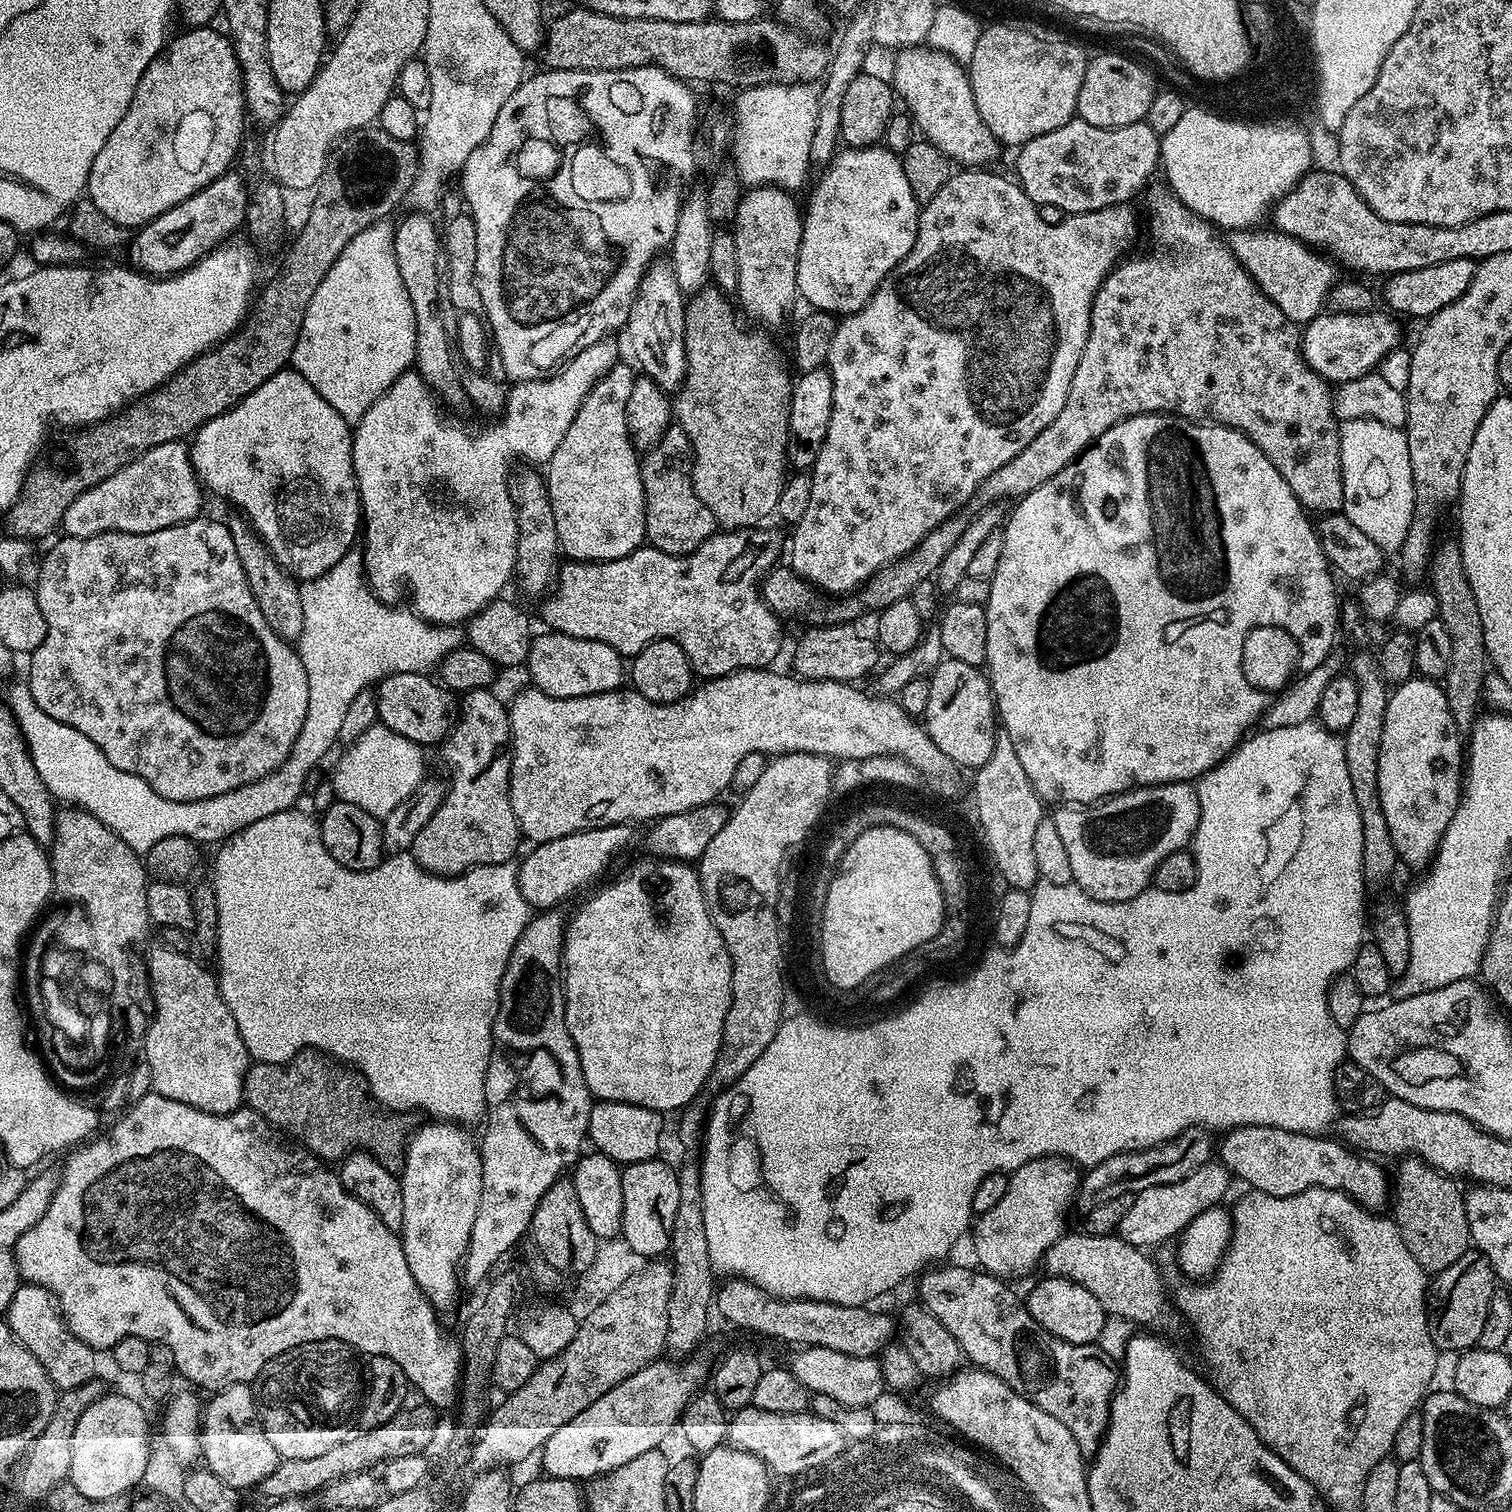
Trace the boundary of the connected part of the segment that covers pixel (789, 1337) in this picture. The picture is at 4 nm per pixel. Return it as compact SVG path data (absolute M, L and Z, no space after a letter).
M728 1278L724 1285L719 1285L714 1296L714 1308L721 1312L732 1324L740 1328L749 1328L752 1332L761 1332L772 1340L781 1340L784 1344L807 1346L809 1348L829 1348L838 1350L842 1354L850 1354L854 1358L863 1356L875 1357L877 1353L893 1343L898 1332L898 1324L884 1312L871 1312L871 1307L851 1308L822 1302L821 1300L778 1300L774 1296L767 1296L758 1286L748 1280Z

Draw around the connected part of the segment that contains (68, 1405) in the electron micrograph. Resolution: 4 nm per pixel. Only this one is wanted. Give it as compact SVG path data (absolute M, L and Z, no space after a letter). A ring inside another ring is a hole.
M100 1378L87 1380L82 1386L71 1388L65 1392L60 1392L56 1398L54 1414L50 1422L42 1430L42 1434L37 1440L32 1441L28 1451L24 1453L19 1461L16 1472L16 1488L20 1491L20 1496L24 1500L43 1501L59 1484L68 1480L70 1470L70 1446L72 1445L72 1435L74 1426L78 1418L94 1402L98 1402L106 1394L106 1388Z

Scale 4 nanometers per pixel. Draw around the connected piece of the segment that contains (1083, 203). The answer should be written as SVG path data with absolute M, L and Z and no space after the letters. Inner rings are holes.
M1073 118L1070 122L1066 122L1066 126L1058 126L1058 130L1050 130L1050 134L1042 134L1038 138L1034 138L1030 142L1026 142L1025 144L1019 145L1018 151L1020 152L1016 156L1016 173L1014 173L1015 179L1018 181L1020 189L1023 190L1026 195L1034 201L1037 206L1041 204L1045 204L1046 206L1058 206L1065 214L1075 214L1078 212L1093 212L1094 210L1102 210L1103 208L1109 208L1110 206L1114 206L1115 204L1128 204L1131 201L1131 196L1135 194L1135 192L1140 192L1144 188L1144 183L1147 182L1148 179L1151 178L1152 175L1157 175L1158 165L1160 164L1160 136L1154 129L1149 126L1147 122L1141 122L1138 124L1131 124L1130 126L1122 126L1121 128L1099 128L1098 126L1090 126L1090 122L1086 122L1085 120L1079 118Z

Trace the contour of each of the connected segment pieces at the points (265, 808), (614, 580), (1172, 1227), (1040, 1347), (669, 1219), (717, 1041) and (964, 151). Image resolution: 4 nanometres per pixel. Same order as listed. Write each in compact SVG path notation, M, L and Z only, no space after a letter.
M359 551L347 552L342 562L326 570L326 574L313 580L303 581L299 587L305 621L298 639L298 651L302 666L306 670L308 705L306 722L302 722L302 730L290 754L282 762L282 766L274 769L269 776L263 776L260 780L250 782L238 790L218 794L214 798L194 802L167 800L142 778L126 774L114 767L106 758L106 754L102 754L102 750L98 750L98 746L94 746L94 742L86 738L86 734L78 734L74 726L66 726L50 718L50 714L46 714L46 710L42 710L38 702L34 702L27 683L20 682L9 690L6 703L20 724L20 734L34 762L34 770L38 770L42 782L52 791L53 797L65 805L79 806L83 811L94 814L94 818L98 818L108 828L112 828L114 834L118 834L118 838L122 838L122 842L126 842L126 846L130 846L130 850L138 854L148 853L154 842L162 842L162 838L171 836L188 836L193 842L199 842L201 845L212 843L215 845L217 842L227 840L229 836L237 836L239 832L246 830L246 826L259 822L261 818L270 818L270 814L289 811L295 805L292 803L303 794L308 775L319 766L320 759L332 747L337 747L346 710L350 702L354 702L356 695L371 689L386 676L407 672L431 673L440 665L442 658L446 658L446 654L450 654L456 648L465 647L466 632L463 627L429 624L417 616L411 607L400 608L401 606L381 602L368 586L364 575L364 561Z
M738 528L735 530L720 530L711 536L698 550L694 550L685 556L675 556L666 554L662 550L651 546L641 546L633 550L628 556L623 556L617 560L597 560L595 562L585 562L574 560L564 562L559 565L558 583L554 591L543 601L544 605L540 608L540 616L545 620L547 627L554 632L561 632L574 638L583 640L597 640L606 646L610 646L615 652L619 652L625 658L638 655L649 644L655 640L672 640L686 654L686 658L692 664L692 671L697 677L711 678L714 676L729 676L739 668L758 668L771 665L771 660L780 652L780 624L781 617L771 612L764 605L764 598L760 594L760 585L765 576L772 571L776 560L780 556L780 540L772 532L760 532L764 530L753 530L750 528Z
M1209 1162L1178 1182L1150 1186L1150 1190L1137 1192L1132 1197L1130 1210L1126 1210L1126 1218L1122 1218L1118 1235L1143 1250L1151 1250L1155 1244L1164 1244L1171 1236L1172 1239L1179 1237L1194 1217L1221 1203L1220 1199L1228 1192L1228 1180L1230 1181L1230 1173L1223 1164Z
M932 1266L927 1269L919 1277L920 1280L920 1297L919 1303L930 1314L934 1314L934 1318L938 1318L938 1322L942 1322L942 1326L946 1326L946 1330L950 1330L950 1334L954 1334L954 1342L958 1342L961 1353L965 1357L968 1356L973 1360L977 1369L988 1372L991 1376L996 1376L1002 1382L1006 1382L1006 1386L1010 1386L1016 1393L1029 1400L1034 1406L1038 1406L1042 1410L1046 1410L1046 1414L1050 1414L1054 1418L1058 1418L1058 1422L1062 1422L1062 1426L1066 1426L1066 1430L1070 1430L1070 1434L1074 1434L1074 1442L1078 1442L1080 1451L1085 1454L1095 1453L1100 1447L1100 1442L1104 1438L1104 1431L1108 1429L1108 1415L1112 1409L1112 1397L1116 1395L1118 1387L1118 1368L1114 1365L1113 1357L1108 1356L1096 1344L1075 1344L1074 1342L1066 1342L1060 1340L1057 1336L1051 1336L1049 1332L1042 1326L1038 1326L1038 1322L1034 1322L1034 1318L1027 1310L1025 1301L1020 1300L1007 1288L1003 1279L997 1278L983 1270L975 1270L971 1272L968 1268L940 1268L944 1266Z
M663 1159L647 1160L629 1164L621 1171L622 1178L622 1226L620 1236L630 1244L631 1249L645 1258L660 1258L669 1251L672 1243L674 1214L678 1214L678 1172L674 1167L663 1164Z
M656 862L652 869L636 868L629 876L624 876L621 880L606 885L601 892L594 893L588 904L582 905L573 914L572 920L570 916L567 921L564 930L562 975L566 1026L578 1050L586 1086L597 1101L626 1102L661 1114L669 1114L668 1112L676 1111L679 1113L689 1107L695 1101L692 1099L700 1091L705 1091L710 1074L714 1070L714 1062L718 1058L718 1050L722 1046L722 1030L732 1001L732 963L726 950L726 942L722 942L722 934L718 934L718 926L714 926L712 916L708 913L708 903L700 885L700 873L691 863Z
M928 46L902 48L895 56L890 83L895 95L904 99L907 115L911 116L919 135L942 150L953 165L968 170L995 165L992 163L999 158L1002 145L990 134L990 126L982 122L982 114L978 114L965 65L957 57Z

